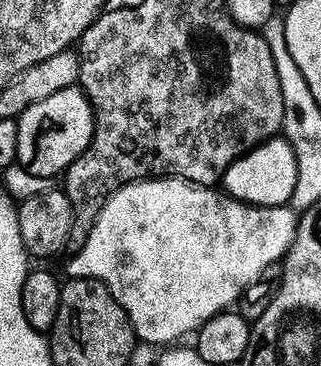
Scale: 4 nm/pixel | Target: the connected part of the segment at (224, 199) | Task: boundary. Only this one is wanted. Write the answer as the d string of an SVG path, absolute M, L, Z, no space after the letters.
M144 178L141 182L131 182L128 186L122 186L117 193L111 195L95 218L93 228L80 250L74 251L67 262L67 278L96 278L101 280L113 292L117 304L125 308L129 320L135 329L135 337L140 343L152 342L158 348L166 347L168 344L178 343L183 340L187 333L198 331L203 323L209 321L215 314L222 314L228 308L234 307L245 288L269 268L269 264L280 261L286 255L291 241L295 239L295 227L297 225L296 211L291 211L290 205L281 206L253 206L249 202L243 202L240 198L232 198L226 192L220 192L215 188L205 186L193 186L189 182L182 182L180 178Z

